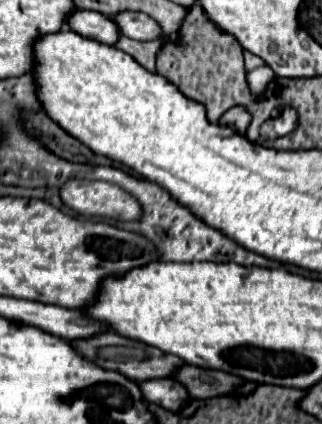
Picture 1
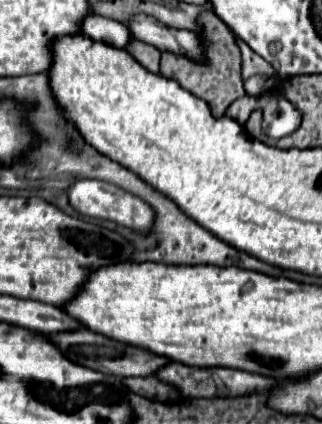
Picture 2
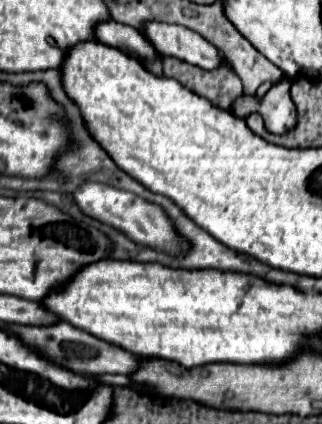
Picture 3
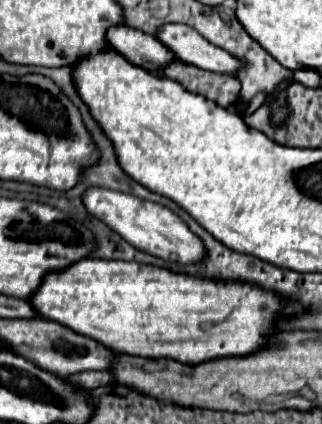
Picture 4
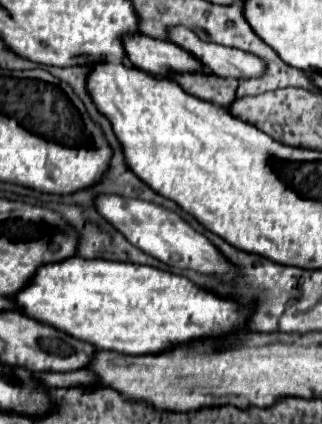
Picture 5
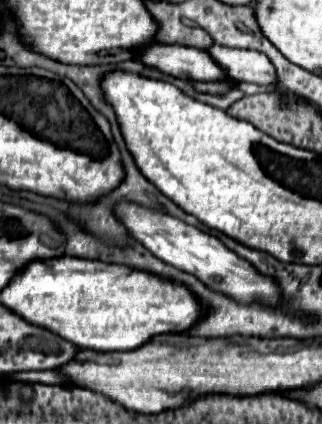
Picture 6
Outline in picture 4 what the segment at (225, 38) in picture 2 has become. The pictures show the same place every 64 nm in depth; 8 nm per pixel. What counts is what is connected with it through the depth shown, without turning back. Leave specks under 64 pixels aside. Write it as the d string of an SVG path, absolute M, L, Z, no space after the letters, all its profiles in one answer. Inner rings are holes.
M176 62L164 68L164 74L170 80L180 82L188 92L200 94L218 106L228 106L228 94L230 94L230 76L224 74L212 74L206 70L200 70L192 64Z

